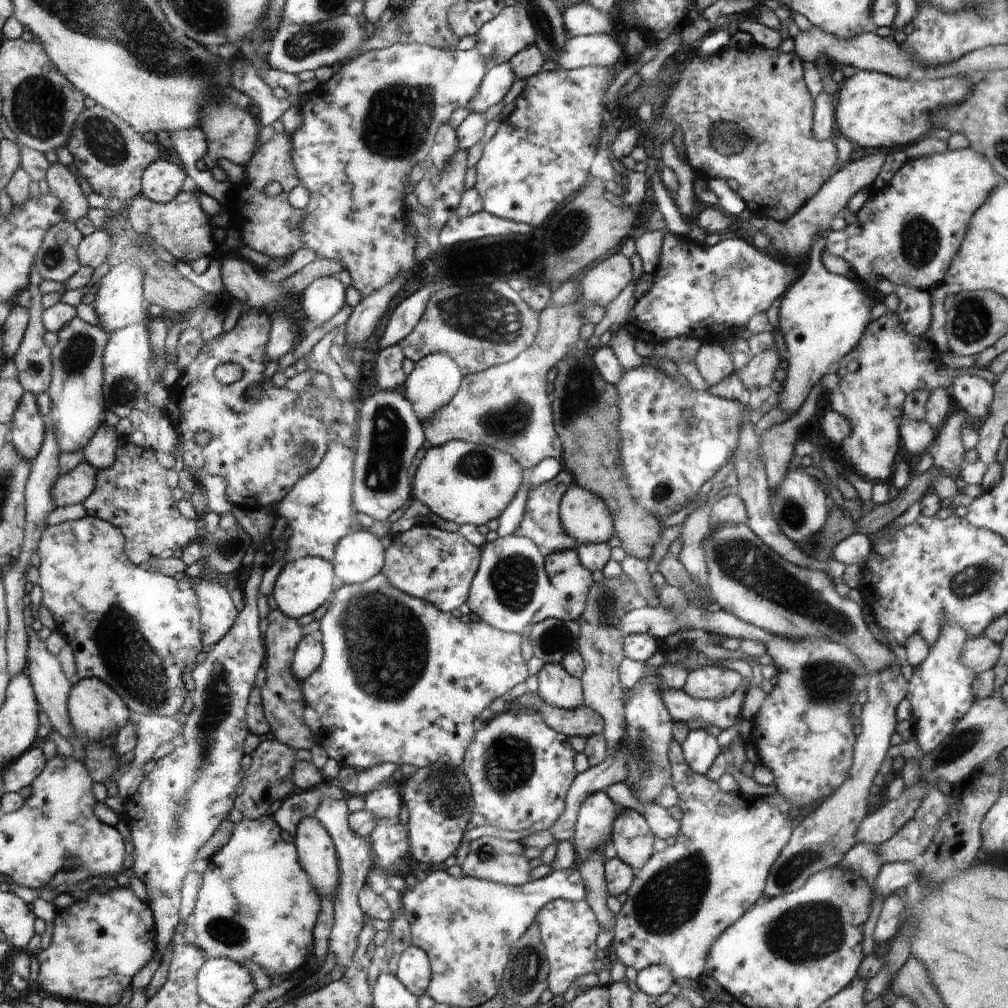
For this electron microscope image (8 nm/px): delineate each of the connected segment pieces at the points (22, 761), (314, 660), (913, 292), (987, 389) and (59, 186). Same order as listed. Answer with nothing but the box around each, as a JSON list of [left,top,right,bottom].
[[2,748,46,793],[291,635,322,681],[894,285,932,337],[952,374,993,425],[45,161,90,223]]

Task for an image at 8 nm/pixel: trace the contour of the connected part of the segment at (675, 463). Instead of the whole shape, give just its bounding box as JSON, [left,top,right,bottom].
[616,368,749,518]

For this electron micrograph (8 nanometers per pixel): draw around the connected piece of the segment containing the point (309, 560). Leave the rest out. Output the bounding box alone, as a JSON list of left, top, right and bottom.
[273,557,334,620]

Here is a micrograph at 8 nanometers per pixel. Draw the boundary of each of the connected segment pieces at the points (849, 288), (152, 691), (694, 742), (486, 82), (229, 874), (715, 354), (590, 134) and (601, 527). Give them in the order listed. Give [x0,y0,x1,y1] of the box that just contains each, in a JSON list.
[[777,235,870,423],[35,515,202,718],[680,729,721,775],[472,63,515,113],[176,816,320,978],[696,343,736,386],[475,66,615,226],[560,484,614,547]]

